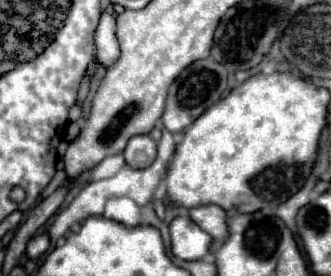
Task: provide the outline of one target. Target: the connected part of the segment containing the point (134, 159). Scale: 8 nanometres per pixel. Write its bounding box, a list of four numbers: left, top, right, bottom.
[123,134,157,168]

